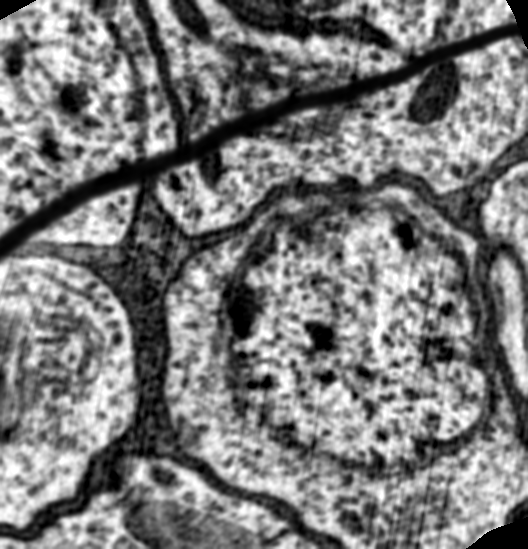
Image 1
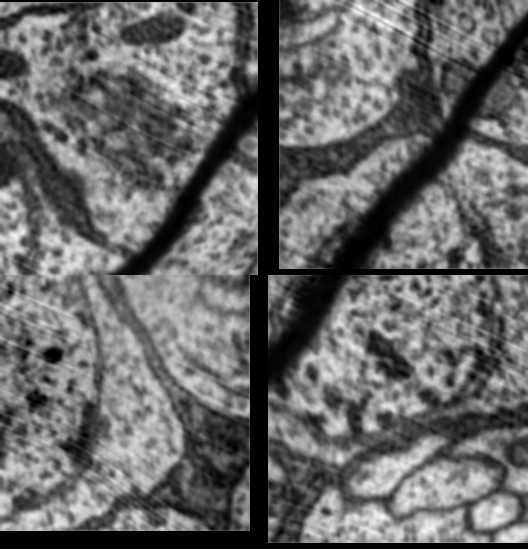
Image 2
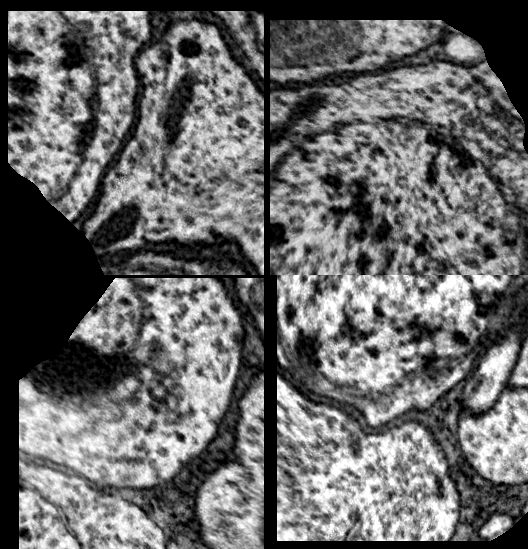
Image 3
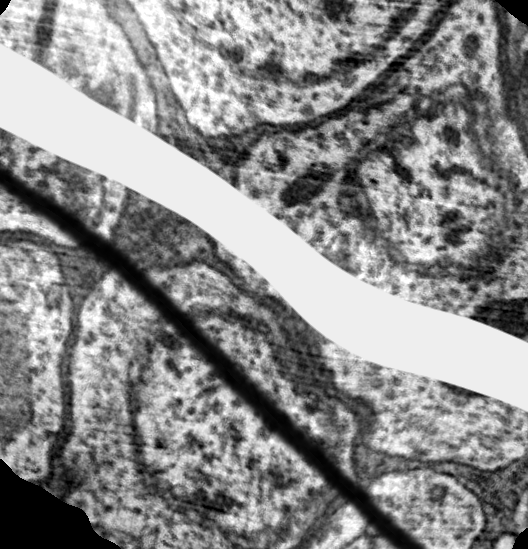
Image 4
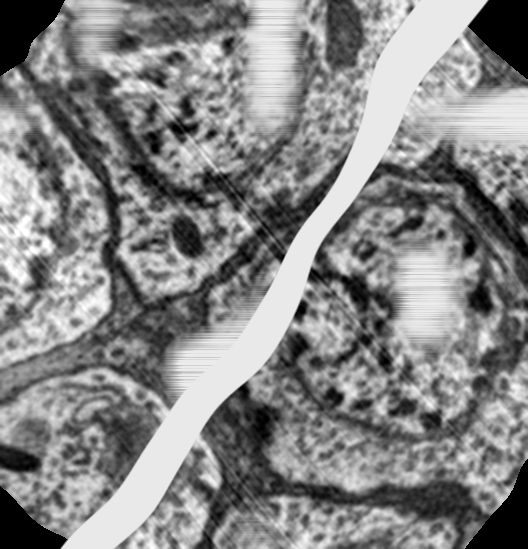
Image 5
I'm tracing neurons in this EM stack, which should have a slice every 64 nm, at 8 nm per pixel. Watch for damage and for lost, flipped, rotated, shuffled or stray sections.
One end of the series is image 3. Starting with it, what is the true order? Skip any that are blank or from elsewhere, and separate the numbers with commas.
3, 2, 1, 4, 5

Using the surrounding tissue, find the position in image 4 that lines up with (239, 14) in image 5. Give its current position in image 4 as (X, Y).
(527, 199)

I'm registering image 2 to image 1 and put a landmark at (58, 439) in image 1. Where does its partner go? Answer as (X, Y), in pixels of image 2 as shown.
(367, 31)

